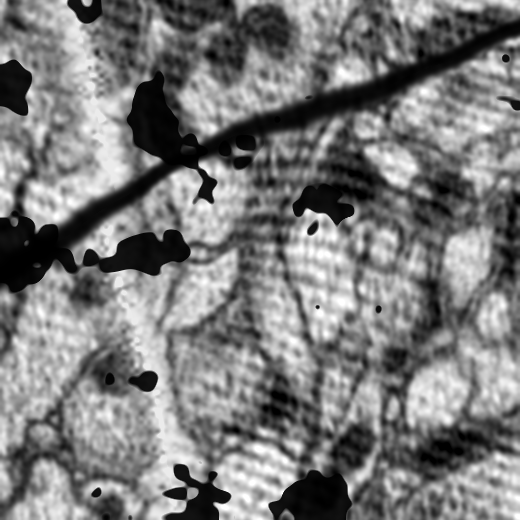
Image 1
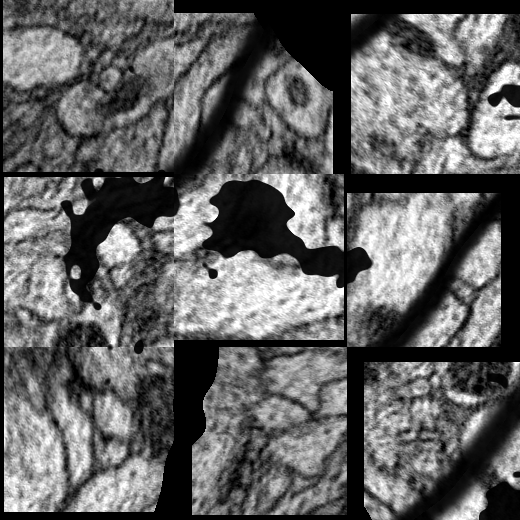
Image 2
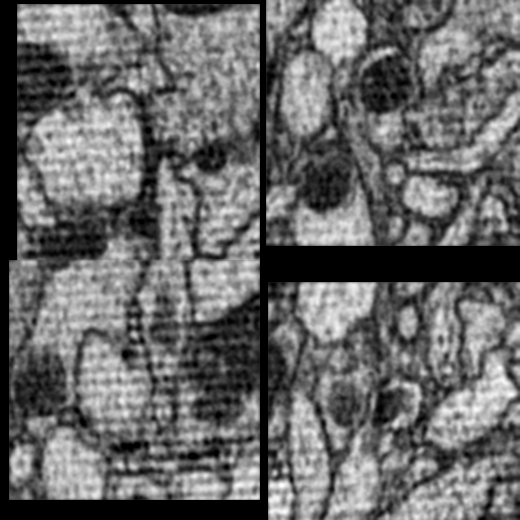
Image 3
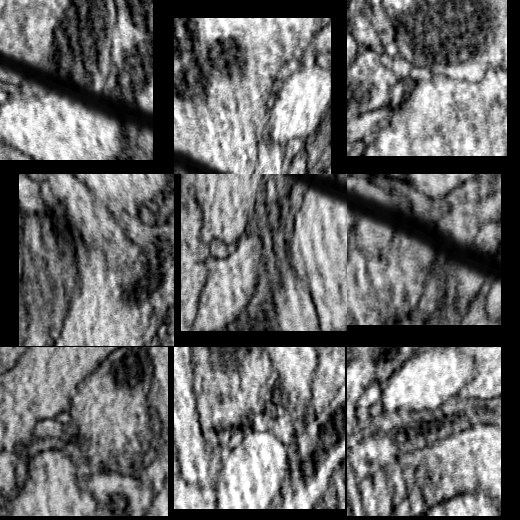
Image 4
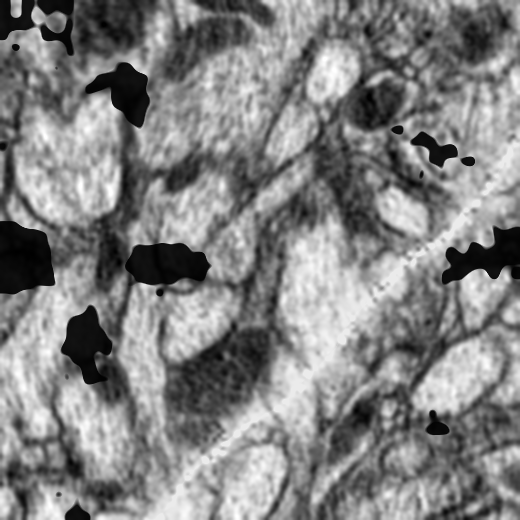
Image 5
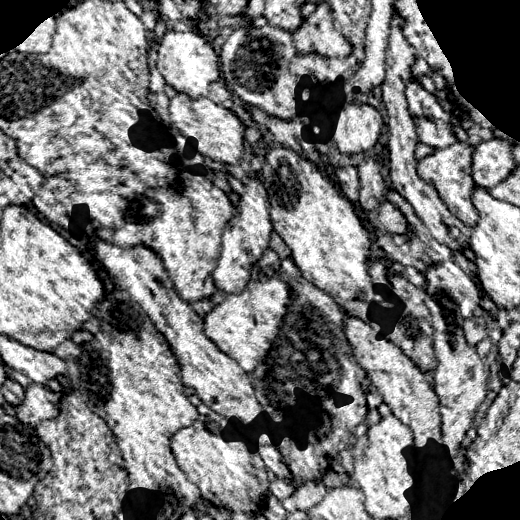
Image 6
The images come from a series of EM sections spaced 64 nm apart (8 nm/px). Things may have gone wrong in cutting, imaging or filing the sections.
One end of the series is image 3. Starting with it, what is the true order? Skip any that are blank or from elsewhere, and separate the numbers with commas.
3, 6, 2, 5, 4, 1

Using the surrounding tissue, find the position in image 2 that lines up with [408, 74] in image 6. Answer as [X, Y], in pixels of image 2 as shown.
[48, 211]

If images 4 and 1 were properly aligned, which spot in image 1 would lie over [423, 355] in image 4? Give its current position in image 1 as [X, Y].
[427, 357]

